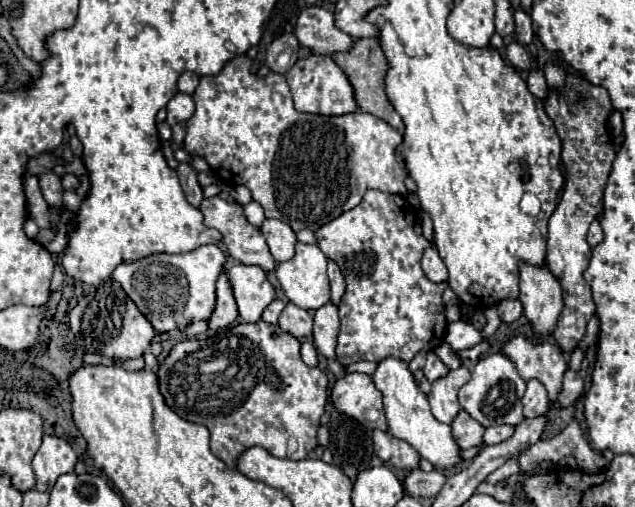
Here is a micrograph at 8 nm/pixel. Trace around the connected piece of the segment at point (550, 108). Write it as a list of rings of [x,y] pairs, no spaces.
[[[579,74],[567,76],[567,86],[561,94],[553,94],[545,100],[545,112],[553,120],[555,130],[561,138],[563,152],[561,160],[565,166],[565,188],[557,210],[549,218],[549,238],[547,238],[547,258],[545,264],[551,274],[561,282],[565,308],[559,316],[557,328],[553,332],[559,348],[563,352],[573,352],[585,336],[589,318],[595,314],[595,302],[589,284],[583,280],[583,272],[589,266],[591,248],[585,240],[589,224],[603,212],[603,190],[607,176],[611,172],[611,162],[615,150],[607,130],[607,118],[613,112],[609,94],[601,86],[589,84]]]

